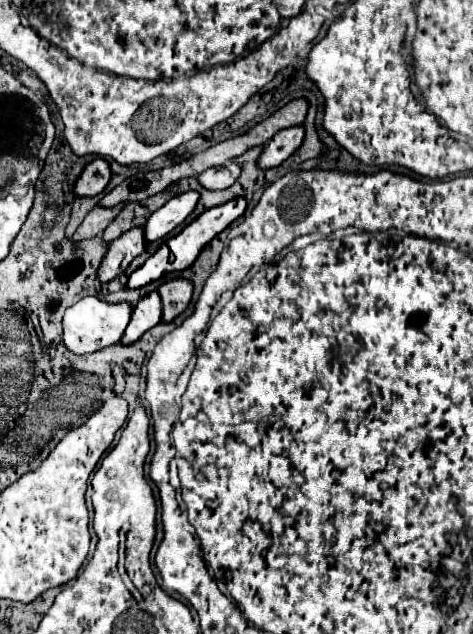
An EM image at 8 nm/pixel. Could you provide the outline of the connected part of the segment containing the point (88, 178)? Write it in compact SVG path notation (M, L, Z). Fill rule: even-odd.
M94 159L88 163L78 177L74 185L74 195L76 197L96 197L104 191L104 187L110 181L110 167L104 159Z

